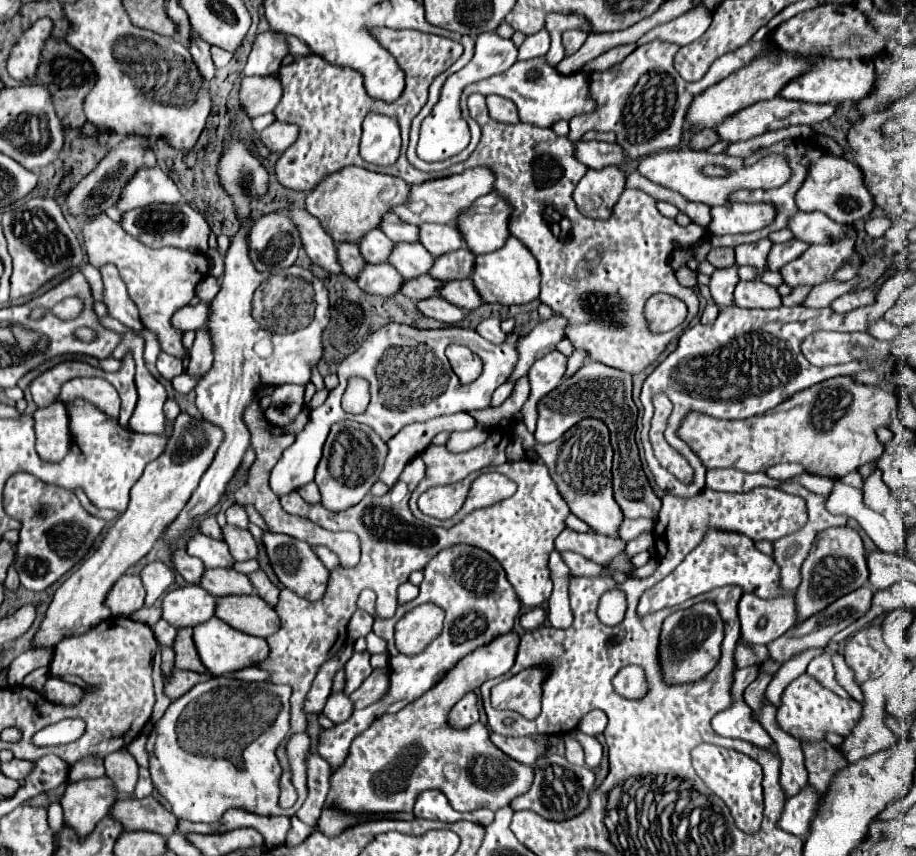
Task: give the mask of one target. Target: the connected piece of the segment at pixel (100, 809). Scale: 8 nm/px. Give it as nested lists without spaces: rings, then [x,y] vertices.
[[[105,777],[69,783],[61,797],[63,823],[75,829],[77,835],[83,839],[107,815],[115,797],[117,795],[113,793]]]

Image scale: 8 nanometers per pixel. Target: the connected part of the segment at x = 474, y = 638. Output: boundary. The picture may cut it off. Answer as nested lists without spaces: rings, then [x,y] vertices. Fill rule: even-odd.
[[[453,545],[443,551],[439,551],[423,569],[423,581],[421,581],[421,605],[423,603],[435,603],[445,611],[445,625],[441,631],[441,637],[433,639],[425,651],[409,657],[397,651],[393,631],[397,623],[397,613],[391,619],[377,619],[373,623],[375,635],[383,637],[389,643],[389,667],[391,667],[391,685],[387,695],[369,705],[367,709],[353,711],[353,715],[331,727],[319,731],[319,745],[317,753],[325,757],[325,761],[331,765],[331,769],[339,769],[347,759],[347,749],[357,733],[361,733],[365,727],[369,727],[377,717],[385,713],[397,713],[417,697],[421,697],[425,691],[429,691],[445,673],[447,669],[477,649],[479,645],[489,643],[501,633],[507,633],[513,629],[515,617],[521,611],[521,603],[515,597],[513,587],[509,585],[503,567],[487,553],[473,545]]]

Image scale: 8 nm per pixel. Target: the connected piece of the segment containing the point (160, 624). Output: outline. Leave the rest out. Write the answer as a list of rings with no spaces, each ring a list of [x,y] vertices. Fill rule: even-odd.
[[[159,619],[151,629],[153,629],[153,633],[155,633],[157,641],[161,641],[163,645],[173,645],[173,637],[177,635],[177,629],[173,629],[167,621]]]

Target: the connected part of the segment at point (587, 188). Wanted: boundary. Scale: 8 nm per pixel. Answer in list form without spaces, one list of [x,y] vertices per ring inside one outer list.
[[[605,167],[605,169],[589,169],[583,179],[577,183],[575,191],[573,191],[573,199],[577,203],[577,209],[585,215],[585,217],[593,217],[593,219],[607,219],[611,215],[613,205],[617,203],[619,195],[623,193],[625,187],[625,173],[619,167]]]

